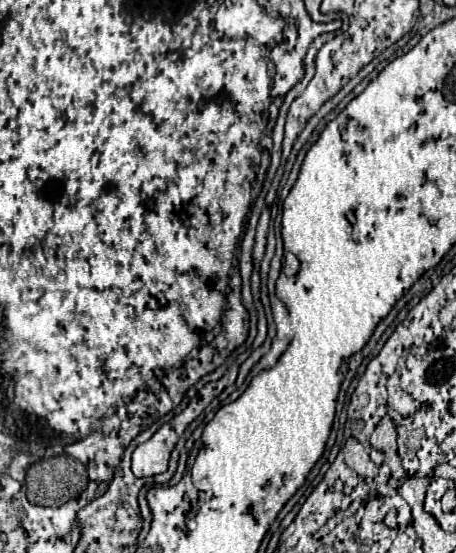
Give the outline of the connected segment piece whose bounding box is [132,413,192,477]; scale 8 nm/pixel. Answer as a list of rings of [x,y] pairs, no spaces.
[[[180,413],[164,423],[146,443],[140,443],[132,453],[132,471],[136,477],[150,477],[168,469],[168,459],[176,441],[192,421],[192,415]]]

